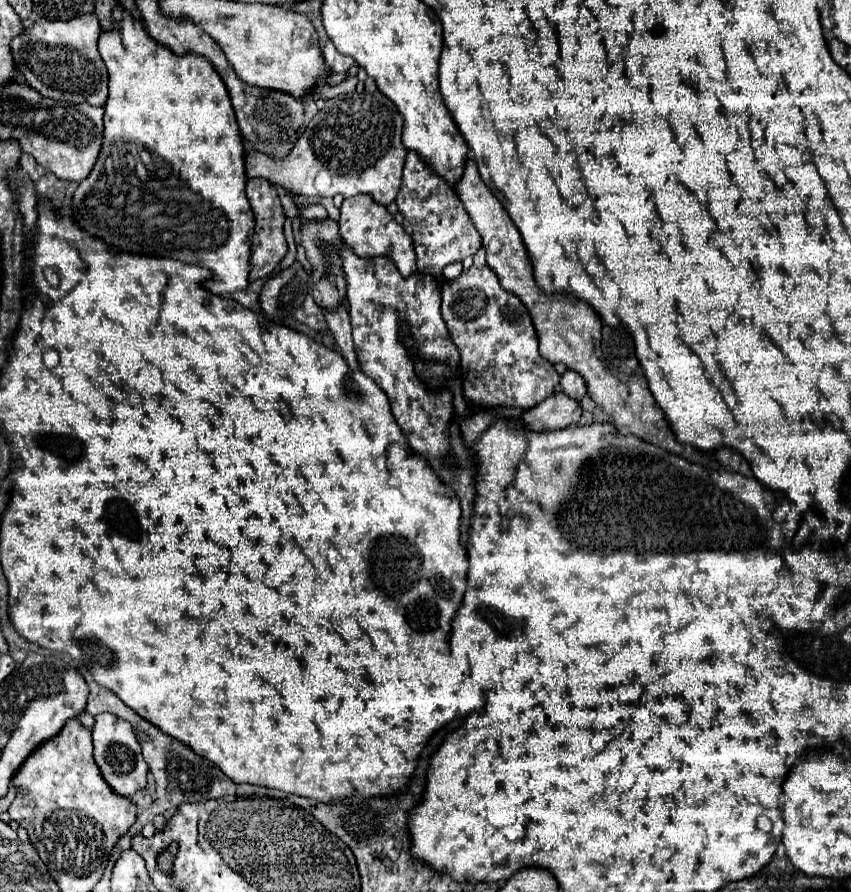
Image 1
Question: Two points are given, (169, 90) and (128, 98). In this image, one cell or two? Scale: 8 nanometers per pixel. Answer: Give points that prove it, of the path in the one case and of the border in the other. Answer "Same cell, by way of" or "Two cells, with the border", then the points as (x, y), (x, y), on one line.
Same cell, by way of (149, 87)

